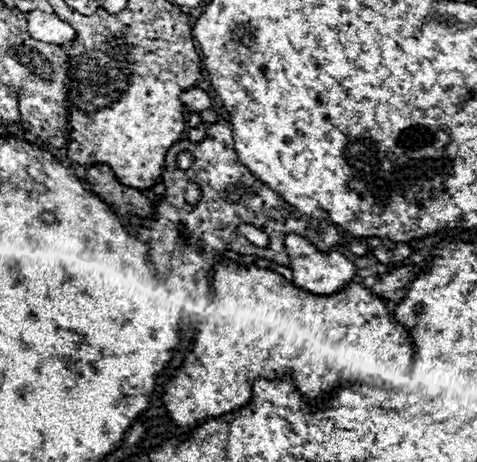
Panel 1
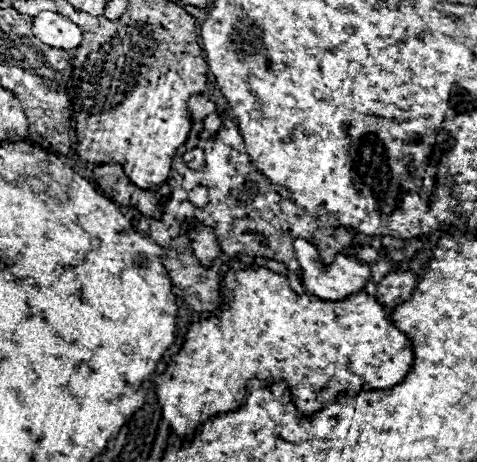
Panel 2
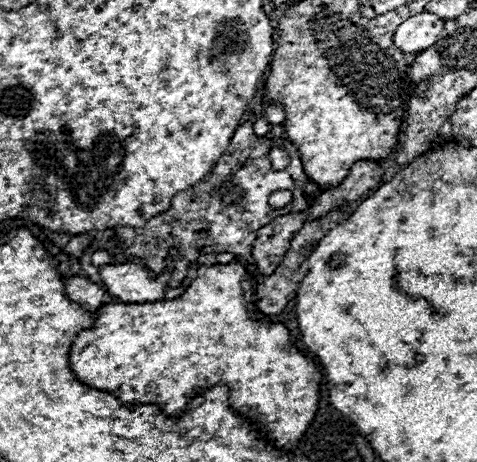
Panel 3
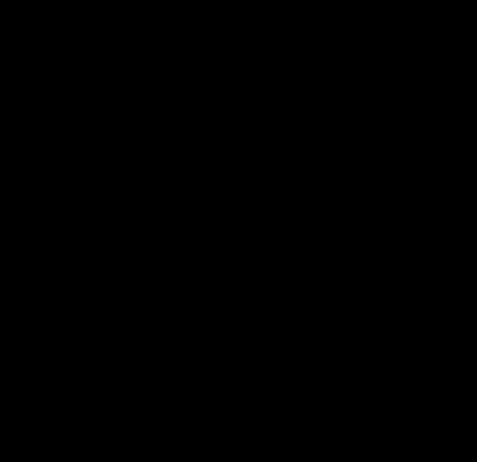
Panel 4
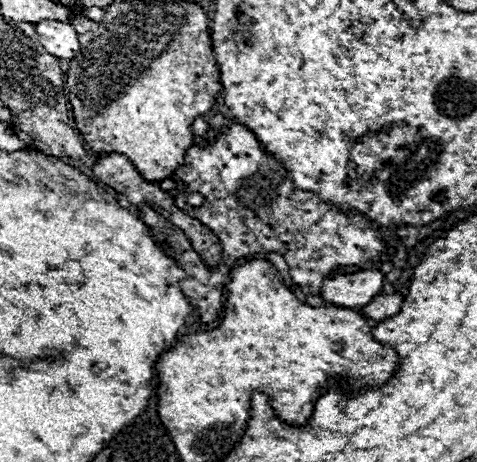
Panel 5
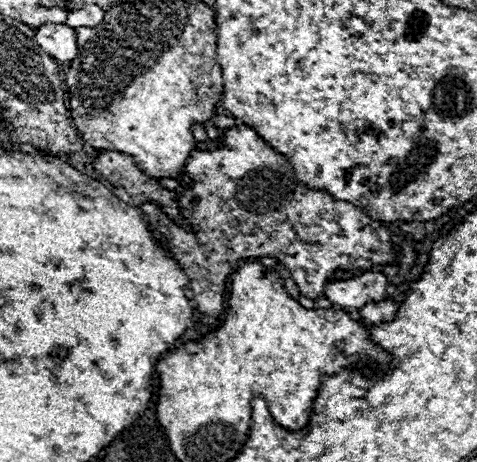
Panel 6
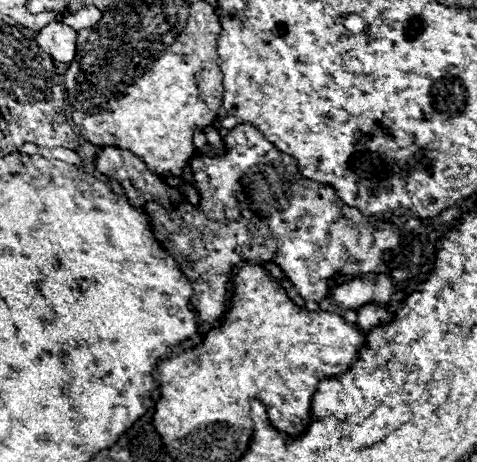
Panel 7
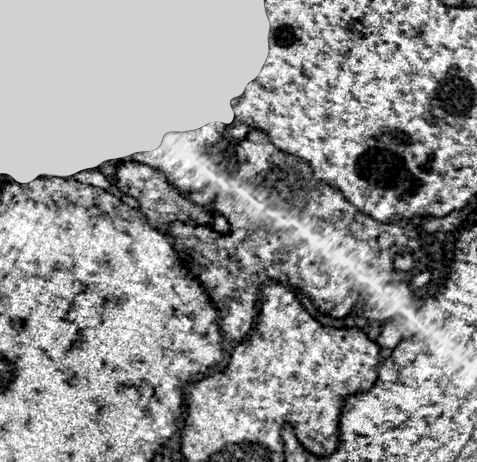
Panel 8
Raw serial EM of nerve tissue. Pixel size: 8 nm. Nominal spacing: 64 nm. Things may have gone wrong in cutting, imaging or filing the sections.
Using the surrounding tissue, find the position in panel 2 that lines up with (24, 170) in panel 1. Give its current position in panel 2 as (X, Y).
(30, 172)

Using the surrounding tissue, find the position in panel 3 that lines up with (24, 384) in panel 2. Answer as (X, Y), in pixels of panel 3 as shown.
(452, 384)

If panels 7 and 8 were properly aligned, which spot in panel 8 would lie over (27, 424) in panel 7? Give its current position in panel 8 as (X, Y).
(56, 448)

